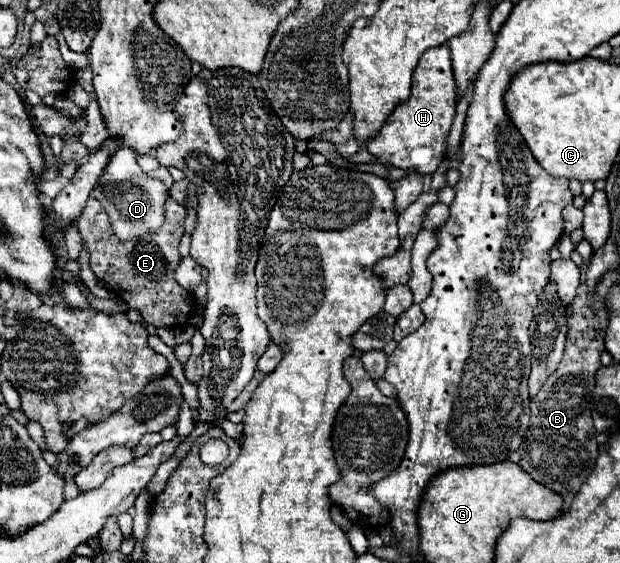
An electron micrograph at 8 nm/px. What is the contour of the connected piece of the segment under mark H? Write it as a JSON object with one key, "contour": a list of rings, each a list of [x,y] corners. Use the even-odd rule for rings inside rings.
{"contour":[[[437,46],[433,50],[427,50],[413,74],[413,86],[411,86],[411,98],[403,104],[399,104],[393,114],[385,120],[383,128],[379,130],[377,136],[373,136],[367,142],[367,150],[379,158],[385,160],[391,166],[397,168],[413,168],[409,154],[415,146],[431,146],[433,148],[433,160],[427,166],[417,166],[413,170],[421,170],[421,174],[433,174],[437,170],[443,152],[447,150],[447,136],[453,124],[455,116],[455,78],[453,78],[453,68],[451,68],[451,54],[449,46]]]}

